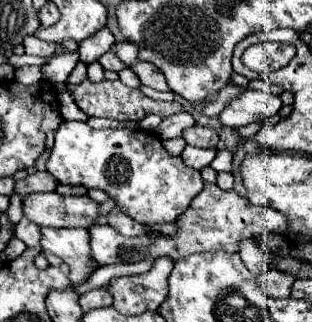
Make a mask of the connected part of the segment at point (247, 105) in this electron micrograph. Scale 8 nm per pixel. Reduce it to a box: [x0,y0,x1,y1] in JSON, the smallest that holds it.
[219,90,281,128]

